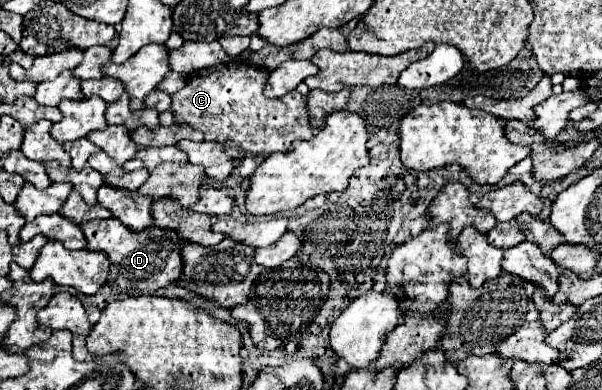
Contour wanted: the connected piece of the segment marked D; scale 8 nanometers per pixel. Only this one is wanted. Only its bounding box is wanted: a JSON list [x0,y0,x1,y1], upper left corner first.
[80,218,182,296]

